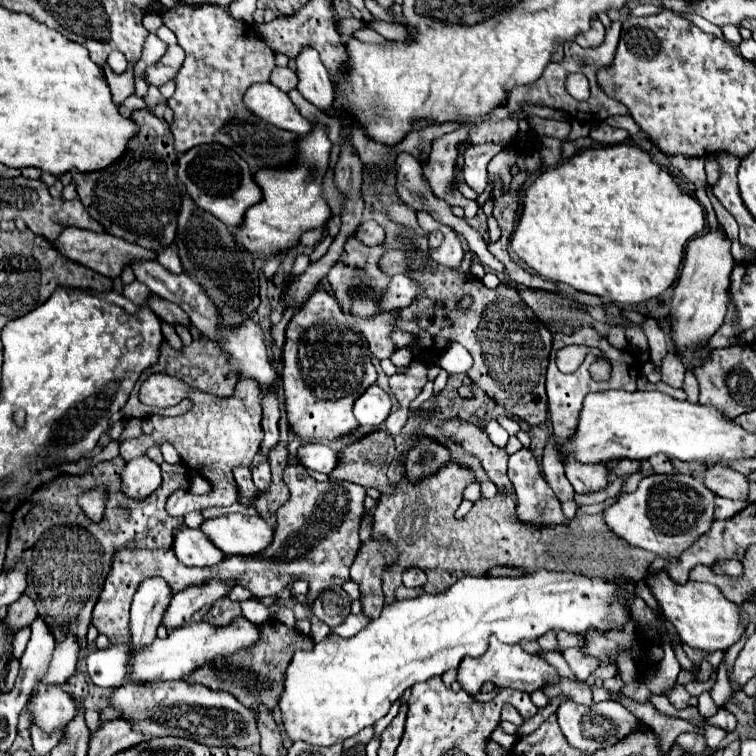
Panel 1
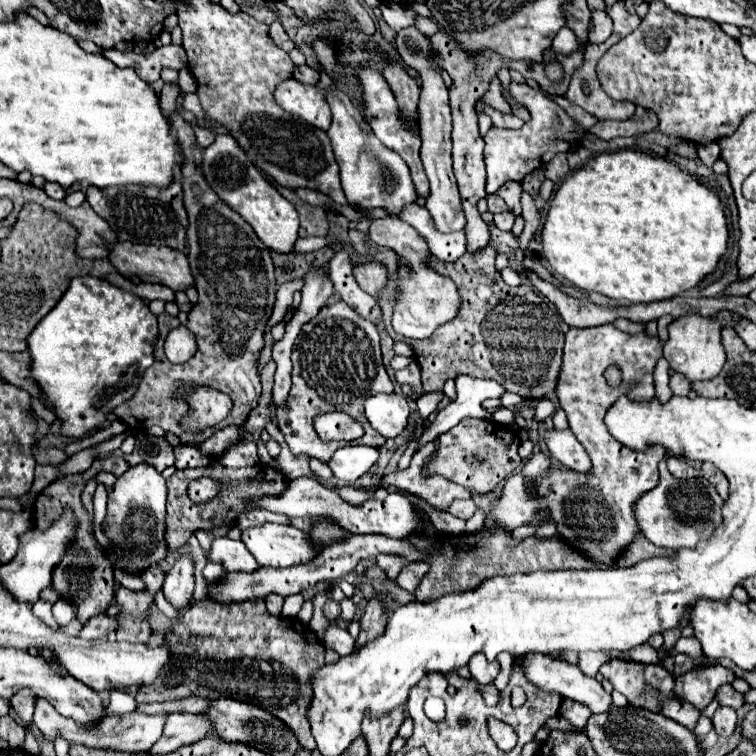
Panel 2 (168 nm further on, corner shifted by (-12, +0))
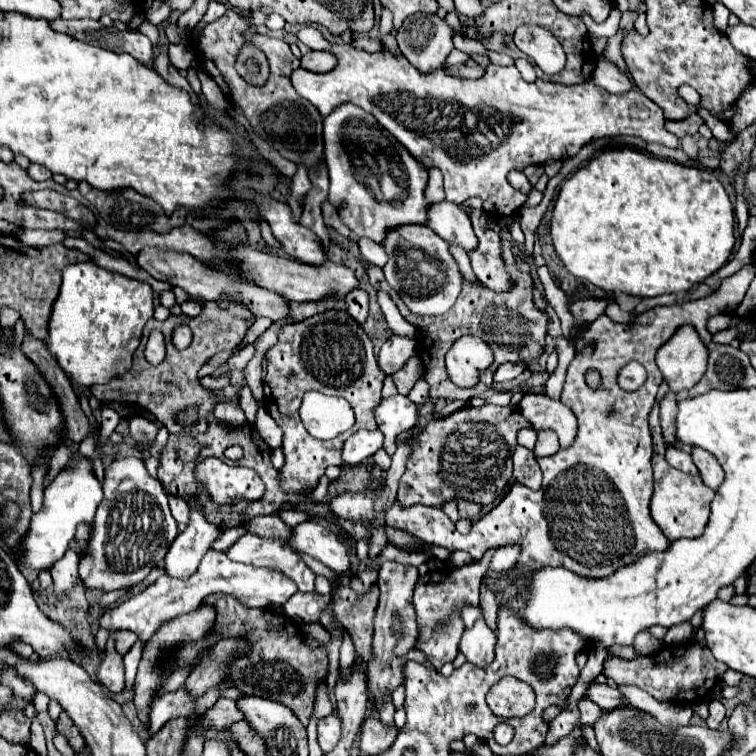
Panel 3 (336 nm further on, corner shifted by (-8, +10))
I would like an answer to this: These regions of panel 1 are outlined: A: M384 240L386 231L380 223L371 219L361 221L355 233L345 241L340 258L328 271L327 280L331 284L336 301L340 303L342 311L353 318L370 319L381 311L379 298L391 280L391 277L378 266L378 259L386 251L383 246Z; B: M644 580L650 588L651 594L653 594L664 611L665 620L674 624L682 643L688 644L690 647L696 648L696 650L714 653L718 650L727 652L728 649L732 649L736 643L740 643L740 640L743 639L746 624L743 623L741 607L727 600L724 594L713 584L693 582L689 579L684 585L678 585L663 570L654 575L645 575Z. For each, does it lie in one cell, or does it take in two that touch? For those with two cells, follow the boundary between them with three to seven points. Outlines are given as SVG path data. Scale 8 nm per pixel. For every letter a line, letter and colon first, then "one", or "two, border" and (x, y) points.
A: two, border (355, 233), (366, 245), (382, 245)
B: one

